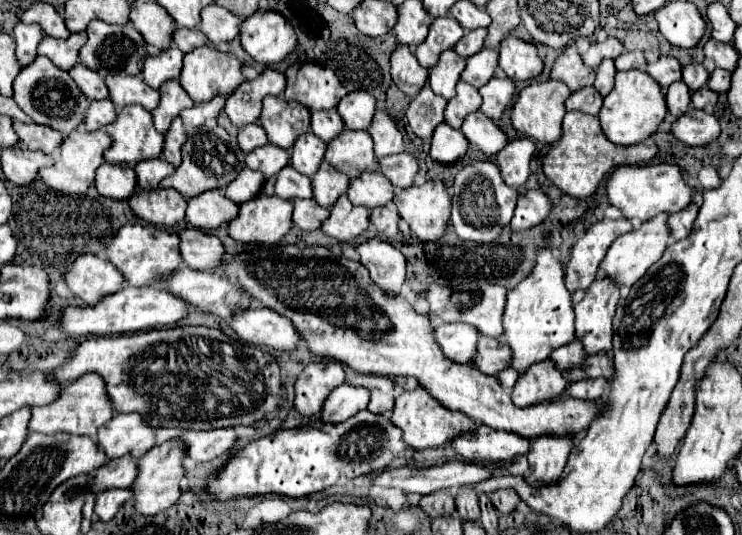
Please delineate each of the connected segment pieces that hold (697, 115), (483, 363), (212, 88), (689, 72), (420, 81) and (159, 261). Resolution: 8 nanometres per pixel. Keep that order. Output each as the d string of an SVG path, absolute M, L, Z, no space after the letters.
M689 109L671 127L675 139L685 145L707 145L721 133L715 115L699 109Z
M481 337L479 347L477 347L477 357L473 363L487 375L497 375L503 371L511 361L511 351L509 345L493 339L493 337Z
M201 45L201 47L189 51L183 57L183 69L181 69L181 75L179 75L179 83L195 103L209 101L215 95L225 95L227 97L241 81L243 81L241 63L231 53L223 53L223 51L211 49L207 45Z
M691 63L687 67L683 67L683 83L691 89L697 91L699 87L703 87L709 79L709 73L705 71L705 67L701 63Z
M397 45L391 53L391 77L403 93L415 97L427 81L427 69L417 63L409 47Z
M127 223L123 225L107 243L107 259L117 265L121 275L129 285L141 287L141 285L155 285L159 283L159 277L165 273L171 273L179 265L179 237L173 231L155 227L155 225L139 225L139 223Z

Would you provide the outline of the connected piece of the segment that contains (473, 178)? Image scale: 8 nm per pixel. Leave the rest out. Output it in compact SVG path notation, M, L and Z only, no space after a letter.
M473 161L465 165L453 181L451 191L451 221L455 227L455 233L463 241L473 243L491 243L499 237L503 227L509 225L513 217L513 209L517 203L517 191L513 191L505 181L501 181L499 169L491 161Z

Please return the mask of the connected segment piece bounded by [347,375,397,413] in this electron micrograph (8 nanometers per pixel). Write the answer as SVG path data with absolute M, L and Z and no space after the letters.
M357 375L353 379L347 379L353 385L369 387L371 389L371 401L369 401L369 411L371 413L385 413L393 411L395 405L395 381L393 377L387 375Z

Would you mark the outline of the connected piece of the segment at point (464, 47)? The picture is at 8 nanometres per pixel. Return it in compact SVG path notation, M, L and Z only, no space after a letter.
M473 29L473 31L467 31L453 47L455 53L459 53L461 57L469 57L473 53L477 53L481 47L483 47L483 39L485 39L485 29Z

